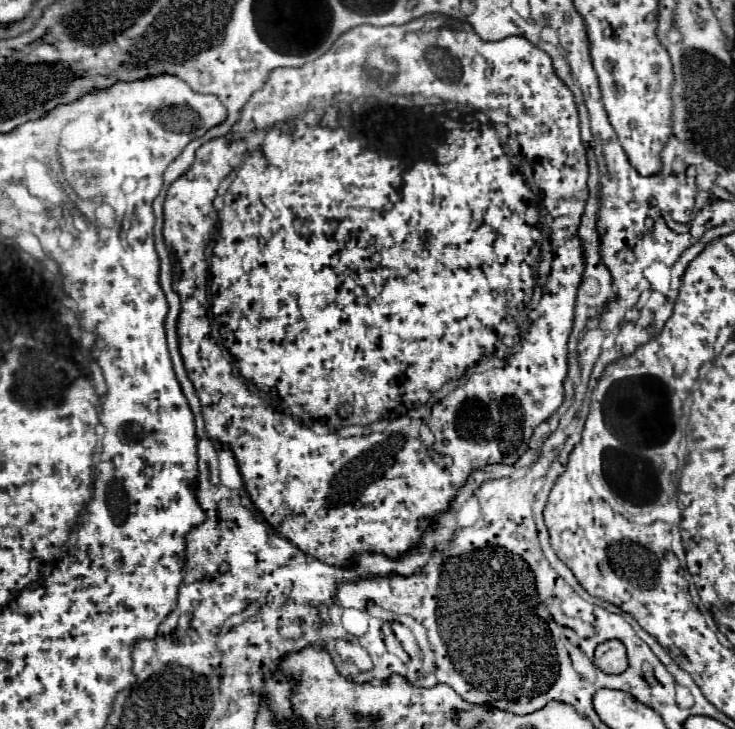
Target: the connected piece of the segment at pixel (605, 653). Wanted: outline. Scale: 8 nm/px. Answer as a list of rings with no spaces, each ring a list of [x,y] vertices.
[[[617,639],[605,641],[595,649],[595,665],[609,675],[623,673],[627,669],[627,655],[625,645]]]

